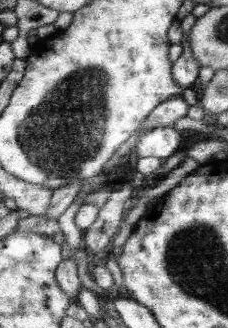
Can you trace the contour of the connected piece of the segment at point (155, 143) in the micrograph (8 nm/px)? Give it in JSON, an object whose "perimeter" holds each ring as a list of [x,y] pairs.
{"perimeter":[[[157,126],[154,130],[148,131],[136,143],[138,156],[140,158],[157,156],[164,160],[171,157],[181,145],[180,132],[173,126]]]}

